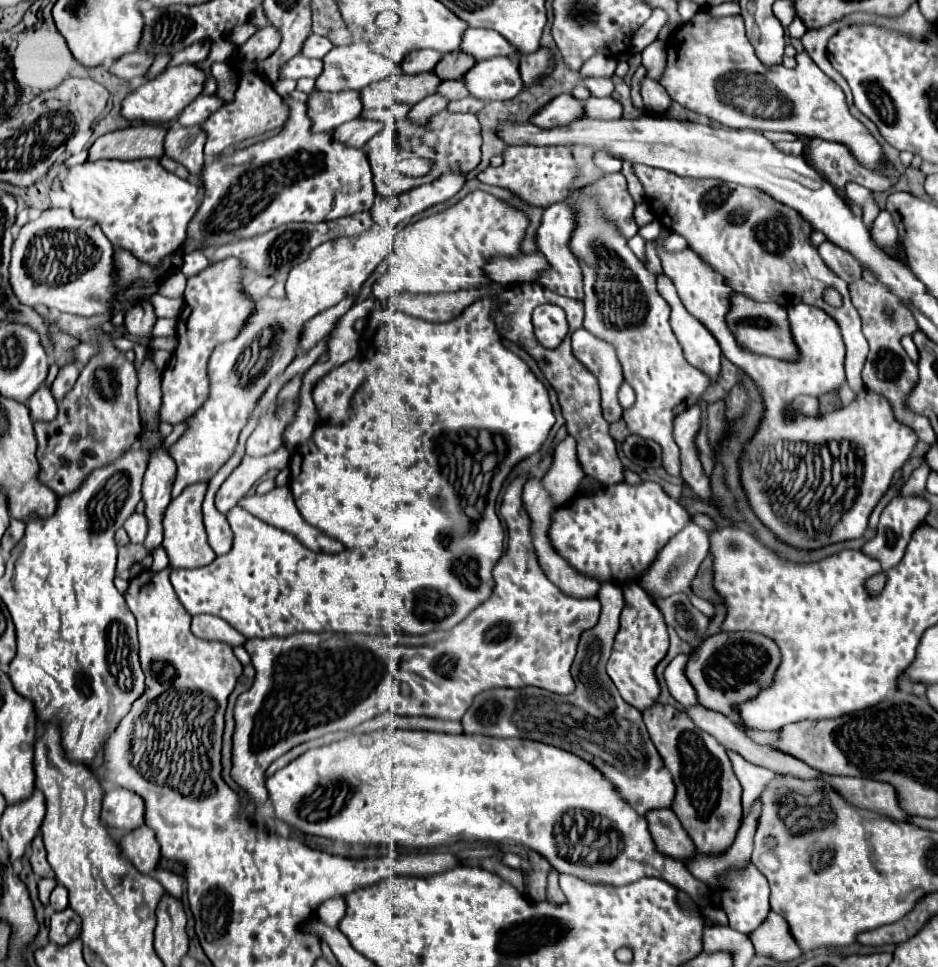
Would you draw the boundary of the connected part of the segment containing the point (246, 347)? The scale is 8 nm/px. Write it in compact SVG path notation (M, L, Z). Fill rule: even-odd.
M372 225L358 237L340 237L318 245L304 263L290 271L286 281L286 299L260 299L242 331L234 339L216 345L208 361L210 395L202 409L184 421L184 435L168 449L176 463L172 497L178 497L188 485L208 483L234 455L240 431L246 427L260 395L264 395L266 387L280 377L298 355L298 341L304 323L320 311L334 307L344 297L360 291L362 283L392 251L394 231L396 229L392 225Z

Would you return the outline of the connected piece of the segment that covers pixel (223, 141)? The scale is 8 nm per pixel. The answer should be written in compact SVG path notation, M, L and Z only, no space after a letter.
M240 71L240 83L234 95L232 103L226 103L222 109L218 109L218 113L212 113L202 127L208 133L208 141L204 147L206 157L218 157L224 149L242 143L244 139L262 135L270 129L276 129L280 125L284 125L288 119L288 105L282 101L282 97L272 89L270 83L262 81L262 77L258 73L244 73Z

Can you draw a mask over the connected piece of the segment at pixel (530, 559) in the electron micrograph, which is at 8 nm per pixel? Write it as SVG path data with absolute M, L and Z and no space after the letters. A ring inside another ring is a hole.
M518 475L504 491L504 497L502 497L502 505L500 505L500 515L504 517L506 521L506 527L508 527L508 551L498 559L492 575L494 575L494 593L490 595L488 601L484 601L482 605L478 605L462 623L458 623L454 629L450 631L432 631L432 633L426 633L422 635L422 645L416 645L416 647L410 647L410 645L402 645L402 639L404 635L400 633L394 633L394 635L346 635L346 633L296 633L296 635L290 635L286 639L248 639L246 641L246 651L250 653L252 657L252 665L256 669L256 679L252 683L252 687L242 693L236 701L236 707L234 707L234 719L236 719L236 731L234 731L234 749L232 749L232 761L234 761L234 769L232 769L232 777L238 785L242 785L248 795L254 799L256 805L262 805L266 799L268 799L268 789L264 785L264 773L268 769L268 765L278 759L280 755L284 755L286 751L290 751L292 747L304 743L304 741L310 741L310 739L316 739L316 737L322 737L326 733L332 733L332 731L346 731L346 729L352 729L388 709L396 709L396 713L402 713L406 715L404 711L410 711L412 715L424 715L424 717L440 717L440 719L454 719L454 721L460 721L462 715L466 713L466 709L472 705L472 699L486 691L486 689L496 689L496 687L512 687L512 689L520 689L520 687L540 687L540 689L546 689L546 691L552 691L552 693L558 693L558 695L568 695L574 691L574 679L570 677L570 665L574 661L574 655L576 655L576 647L578 647L578 639L582 635L582 631L586 629L592 629L596 623L598 623L598 615L600 615L600 601L596 597L592 599L578 599L578 597L568 597L564 595L542 571L542 567L538 565L538 559L536 559L536 553L534 553L534 543L532 543L532 521L522 505L522 487L524 483L528 481L528 475Z

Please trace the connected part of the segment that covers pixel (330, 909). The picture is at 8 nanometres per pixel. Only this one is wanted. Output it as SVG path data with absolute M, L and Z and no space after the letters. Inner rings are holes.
M344 897L328 899L318 907L318 917L330 927L336 927L338 921L344 917L344 913L346 913Z

